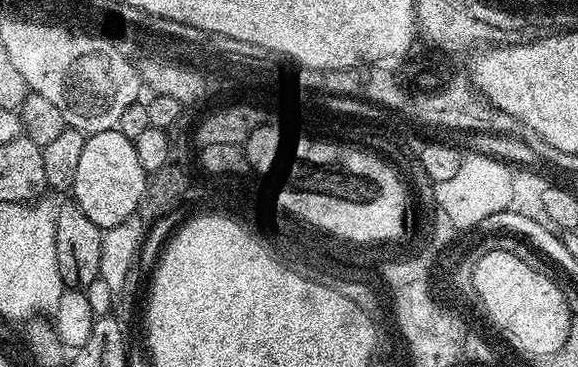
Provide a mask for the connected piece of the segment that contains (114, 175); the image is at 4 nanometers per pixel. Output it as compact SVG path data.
M116 130L96 132L86 136L84 151L80 153L72 200L96 226L105 230L137 213L147 179L148 174L140 166L140 158L136 158L133 140L124 138L124 134Z

